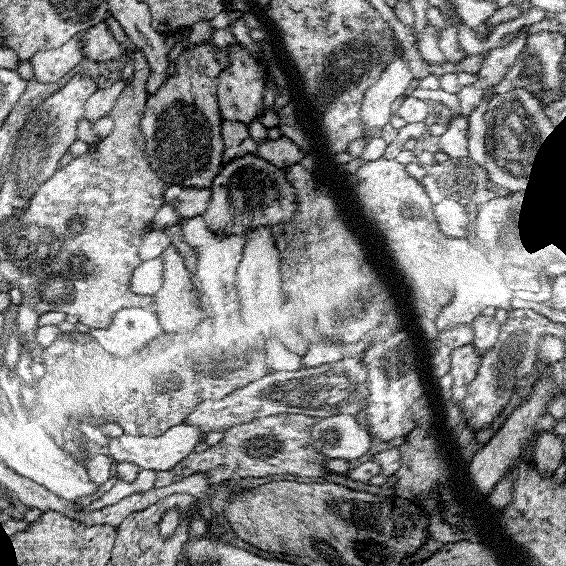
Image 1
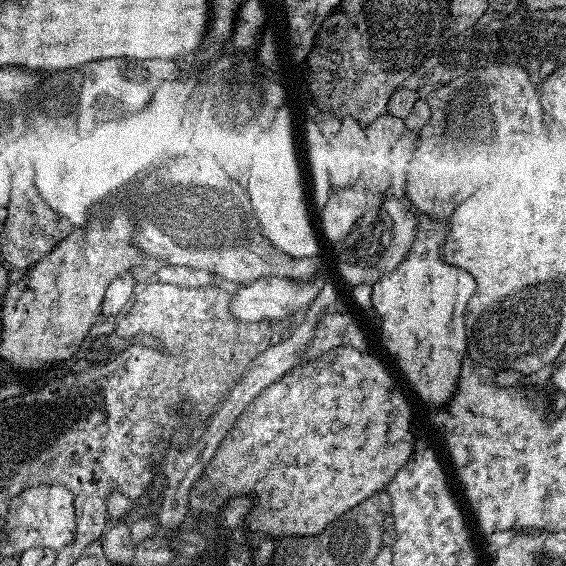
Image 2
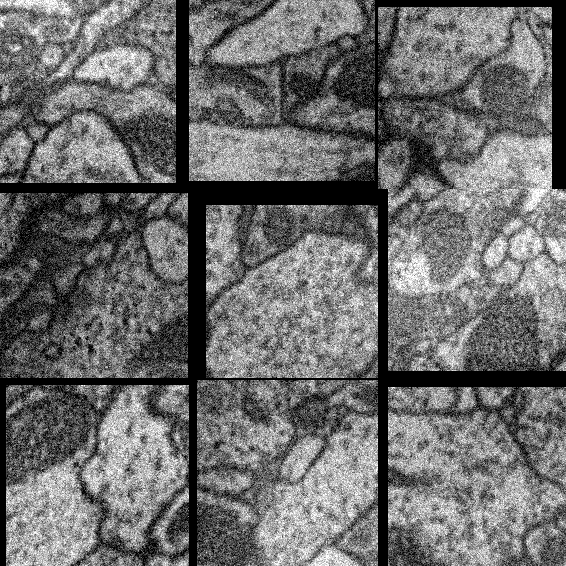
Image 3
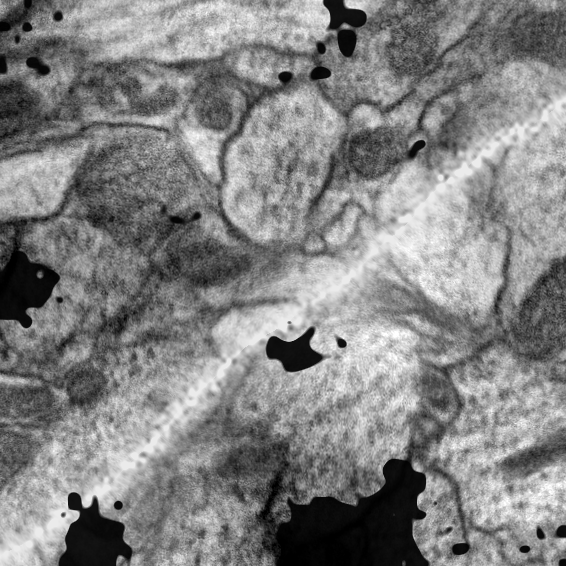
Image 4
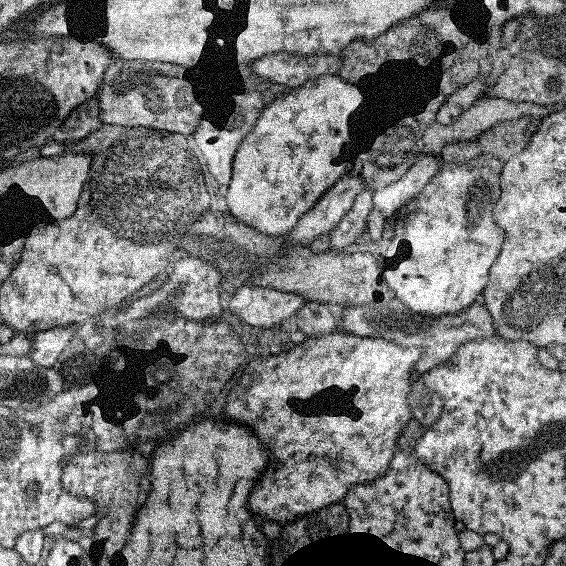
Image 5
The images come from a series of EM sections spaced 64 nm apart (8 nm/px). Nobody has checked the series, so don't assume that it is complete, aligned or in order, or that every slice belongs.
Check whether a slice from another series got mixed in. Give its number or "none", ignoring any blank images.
1

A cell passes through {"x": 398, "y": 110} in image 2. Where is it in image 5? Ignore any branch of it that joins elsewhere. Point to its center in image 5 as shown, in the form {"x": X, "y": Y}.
{"x": 459, "y": 75}

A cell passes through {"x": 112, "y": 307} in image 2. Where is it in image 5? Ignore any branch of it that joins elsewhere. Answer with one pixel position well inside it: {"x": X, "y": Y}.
{"x": 45, "y": 347}

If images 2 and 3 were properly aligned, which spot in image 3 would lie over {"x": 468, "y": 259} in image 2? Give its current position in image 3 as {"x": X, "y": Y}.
{"x": 90, "y": 498}

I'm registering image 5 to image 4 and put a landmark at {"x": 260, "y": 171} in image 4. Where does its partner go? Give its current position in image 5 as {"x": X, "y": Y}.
{"x": 269, "y": 167}

